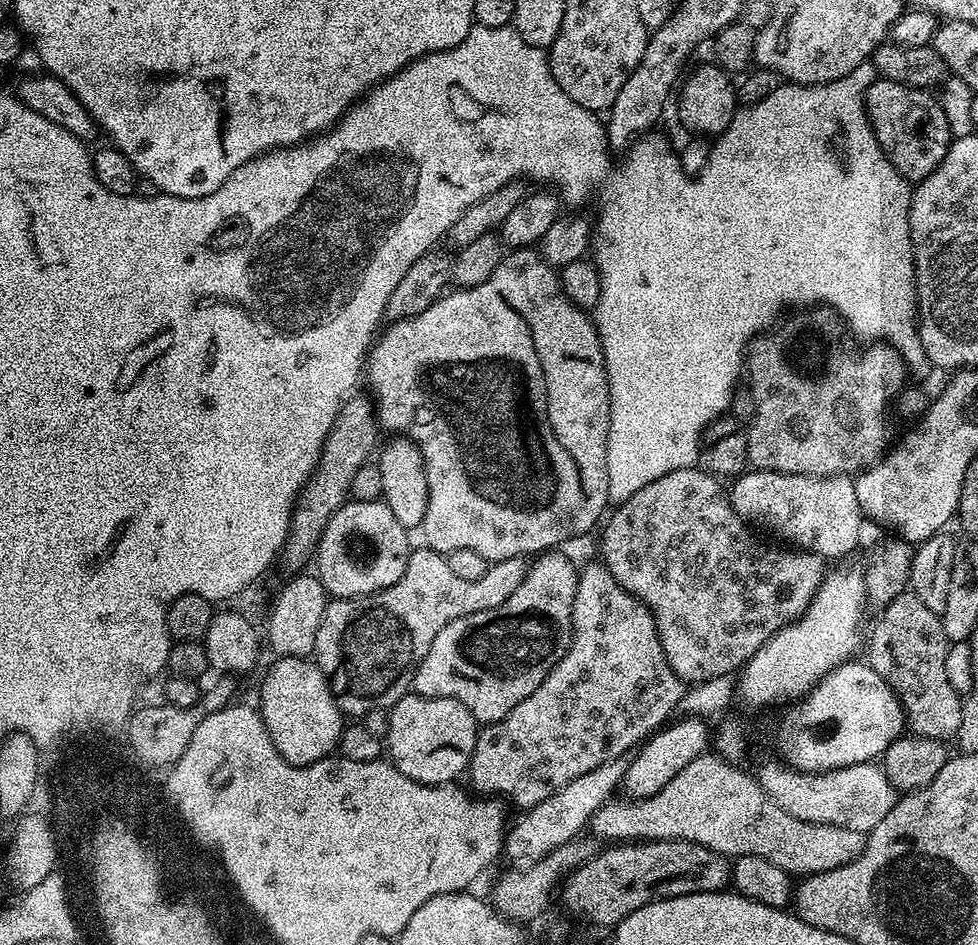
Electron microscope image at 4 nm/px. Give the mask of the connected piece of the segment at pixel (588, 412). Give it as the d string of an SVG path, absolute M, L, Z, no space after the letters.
M535 247L509 251L494 274L486 278L486 282L473 288L457 287L452 291L441 295L429 308L422 310L422 314L389 323L388 329L385 327L375 337L372 347L366 353L366 380L368 376L375 407L392 408L392 416L396 420L404 420L408 416L412 425L409 426L407 435L418 445L424 459L428 479L428 505L422 525L423 543L436 552L445 554L454 550L475 550L489 562L519 556L532 558L539 553L559 549L563 540L572 540L575 536L590 531L596 523L597 527L605 515L604 507L609 507L610 504L606 474L610 390L602 342L593 317L564 297L557 269L549 266Z

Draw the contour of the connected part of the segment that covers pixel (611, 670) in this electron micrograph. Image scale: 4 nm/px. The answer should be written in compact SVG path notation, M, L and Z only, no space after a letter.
M604 563L588 564L585 568L581 567L578 572L578 586L572 607L572 645L568 647L564 657L552 667L550 674L542 682L542 686L538 686L538 690L534 690L534 694L530 694L530 698L522 698L522 702L518 702L518 706L514 706L514 710L510 710L510 714L506 714L506 718L493 724L485 724L477 731L472 763L468 765L466 773L467 779L472 779L473 786L477 788L475 791L485 797L503 797L509 805L511 805L510 803L517 804L520 810L536 807L544 799L550 798L556 791L562 790L574 778L579 778L582 774L594 770L595 767L610 762L611 759L616 758L623 751L629 750L630 747L645 743L653 732L662 728L669 721L673 715L671 712L677 711L685 691L684 681L678 678L678 674L674 674L674 670L670 670L670 662L666 662L666 654L662 650L662 642L658 638L658 630L652 617L652 611L638 598L634 598L626 590L622 590L622 586L618 586L614 574L610 574L610 570Z

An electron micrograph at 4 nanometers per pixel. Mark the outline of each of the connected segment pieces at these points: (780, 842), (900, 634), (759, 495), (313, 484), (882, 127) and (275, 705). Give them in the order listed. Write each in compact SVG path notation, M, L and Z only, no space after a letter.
M719 754L694 758L658 794L641 800L608 800L593 814L590 831L596 836L620 836L616 838L624 842L685 840L729 858L766 858L766 862L782 866L796 878L838 870L838 866L846 866L846 862L854 862L862 854L865 833L822 822L802 822L802 818L786 814L782 806L764 795L755 775L747 776L736 767L740 766Z
M910 590L900 592L888 604L883 605L884 624L876 624L872 628L872 637L867 637L866 663L894 690L894 694L900 699L900 705L904 708L904 718L907 727L915 735L925 736L931 740L947 741L955 737L958 730L958 718L960 717L961 693L950 686L946 678L946 654L948 653L949 641L942 630L942 622L939 615L930 610L926 610L922 598L918 598Z
M745 470L731 481L728 501L753 529L769 528L781 536L781 541L806 552L816 552L822 557L844 556L852 551L860 540L862 513L858 506L856 481L852 476L807 476L806 474L782 474L763 470Z
M353 394L340 407L340 413L336 415L336 421L333 422L330 434L322 446L322 454L318 458L316 468L296 497L288 537L278 557L278 568L281 568L284 574L303 573L307 569L304 567L307 564L309 567L313 563L316 548L320 545L320 539L330 518L349 499L350 482L354 482L354 474L358 474L363 464L369 463L371 456L368 455L371 454L372 447L373 452L377 447L375 416L377 413L374 411L373 401L365 396Z
M883 78L873 79L864 93L864 109L868 111L868 121L886 154L886 158L898 170L898 174L909 182L926 179L946 158L946 150L954 139L944 113L943 103L932 97L931 91L911 88Z
M281 656L273 659L258 688L258 711L264 719L270 742L288 764L301 768L337 751L346 717L328 685L328 679L311 659Z

